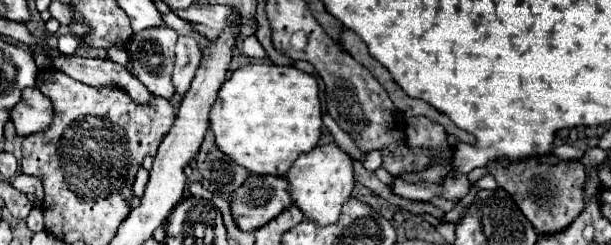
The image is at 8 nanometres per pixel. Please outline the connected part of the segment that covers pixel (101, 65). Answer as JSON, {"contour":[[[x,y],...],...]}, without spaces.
{"contour":[[[49,55],[53,69],[65,71],[69,77],[83,81],[87,85],[119,85],[119,89],[127,89],[131,99],[139,103],[147,103],[153,95],[123,67],[107,59],[89,59],[77,55]]]}

